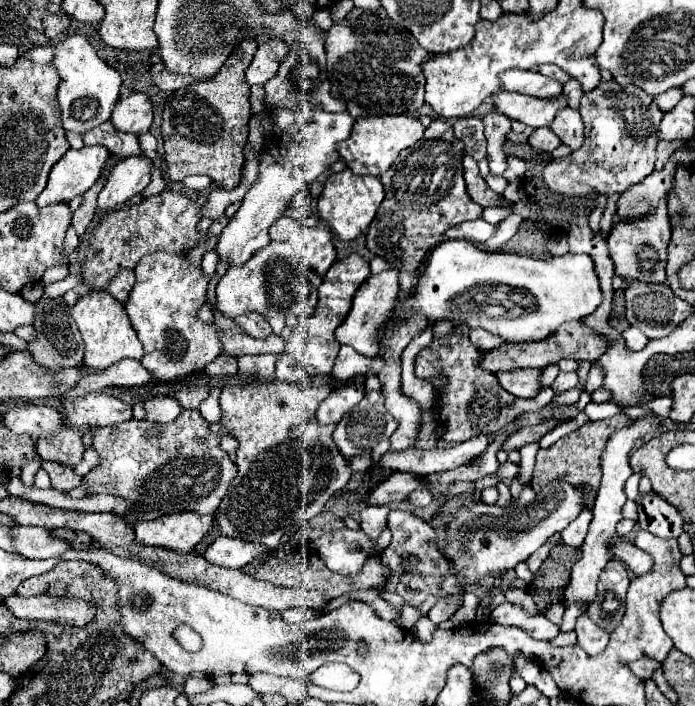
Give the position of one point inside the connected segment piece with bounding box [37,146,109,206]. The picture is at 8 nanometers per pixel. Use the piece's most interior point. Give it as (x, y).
(78, 170)

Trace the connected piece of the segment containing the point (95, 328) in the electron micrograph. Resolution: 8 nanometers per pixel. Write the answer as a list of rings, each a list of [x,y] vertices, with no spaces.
[[[93,290],[77,300],[77,304],[71,310],[79,332],[85,342],[85,366],[91,366],[95,370],[105,370],[109,364],[121,360],[121,358],[141,358],[143,356],[143,344],[139,342],[131,320],[127,316],[127,310],[123,304],[117,304],[113,296],[109,296],[107,290]]]

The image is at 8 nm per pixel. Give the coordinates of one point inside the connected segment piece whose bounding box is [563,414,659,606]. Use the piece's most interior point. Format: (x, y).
(610, 498)

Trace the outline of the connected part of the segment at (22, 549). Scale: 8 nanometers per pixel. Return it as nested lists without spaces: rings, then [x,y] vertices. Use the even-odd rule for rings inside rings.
[[[17,524],[11,528],[11,536],[13,536],[17,554],[21,554],[23,558],[33,558],[33,560],[45,560],[49,556],[57,556],[57,554],[73,548],[65,540],[53,538],[49,534],[49,530],[35,528],[35,526]]]

